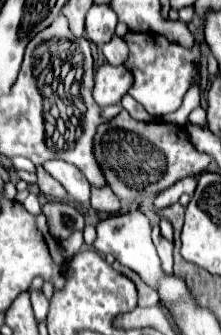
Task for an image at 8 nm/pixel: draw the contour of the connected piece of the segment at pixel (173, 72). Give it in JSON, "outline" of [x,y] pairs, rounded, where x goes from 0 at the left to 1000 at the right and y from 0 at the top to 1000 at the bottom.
{"outline":[[[579,96],[561,125],[579,131],[579,173],[561,197],[606,227],[606,251],[579,281],[688,346],[796,334],[860,257],[905,245],[905,131],[878,125],[869,143],[833,143],[697,96]]]}

